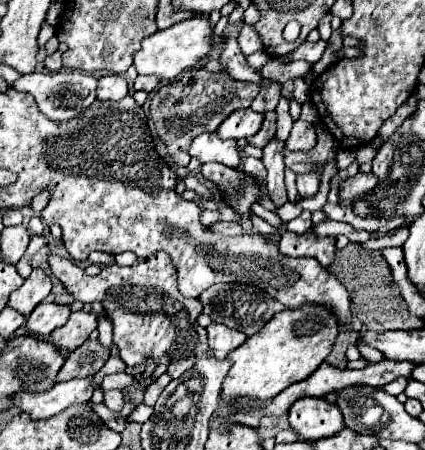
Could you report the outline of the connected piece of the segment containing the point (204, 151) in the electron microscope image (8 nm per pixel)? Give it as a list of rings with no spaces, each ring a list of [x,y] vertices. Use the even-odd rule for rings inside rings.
[[[201,133],[199,137],[195,137],[189,147],[189,155],[197,157],[201,163],[217,161],[233,169],[241,165],[237,141],[225,141],[217,133]]]

